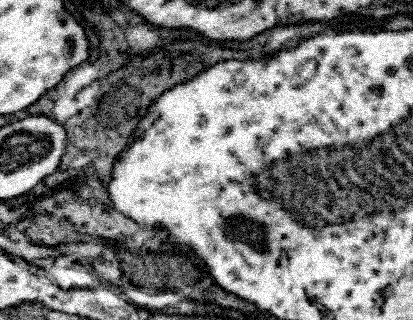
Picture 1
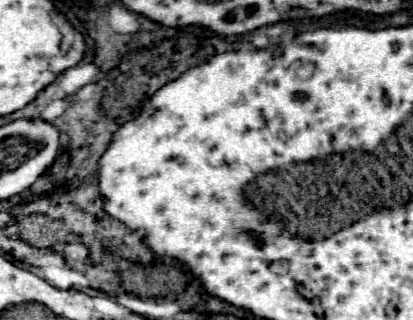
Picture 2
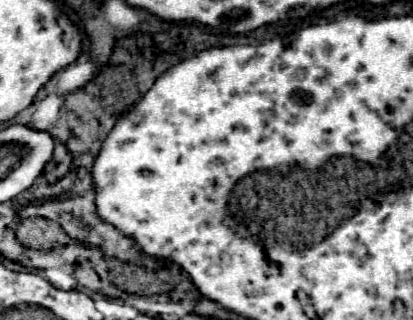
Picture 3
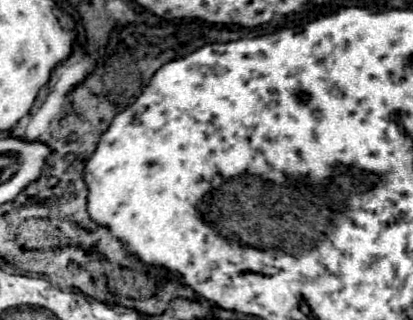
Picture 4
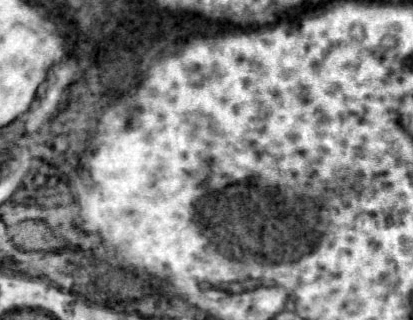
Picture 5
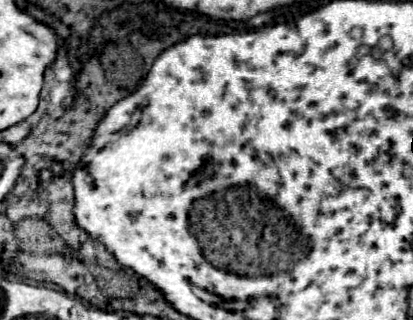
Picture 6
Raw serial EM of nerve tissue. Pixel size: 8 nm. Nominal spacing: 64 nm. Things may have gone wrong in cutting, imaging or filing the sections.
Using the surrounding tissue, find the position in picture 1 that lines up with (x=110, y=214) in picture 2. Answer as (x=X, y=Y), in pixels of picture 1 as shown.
(x=113, y=216)

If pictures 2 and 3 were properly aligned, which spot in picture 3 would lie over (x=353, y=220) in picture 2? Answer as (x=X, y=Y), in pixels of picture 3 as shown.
(x=352, y=216)

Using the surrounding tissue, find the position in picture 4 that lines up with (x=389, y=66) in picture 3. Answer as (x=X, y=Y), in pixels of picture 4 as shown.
(x=390, y=66)

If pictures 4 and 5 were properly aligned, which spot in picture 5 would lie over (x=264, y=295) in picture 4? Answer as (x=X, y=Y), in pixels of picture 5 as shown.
(x=261, y=303)

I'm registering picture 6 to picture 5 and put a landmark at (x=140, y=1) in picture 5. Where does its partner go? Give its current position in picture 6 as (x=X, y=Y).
(x=140, y=3)

